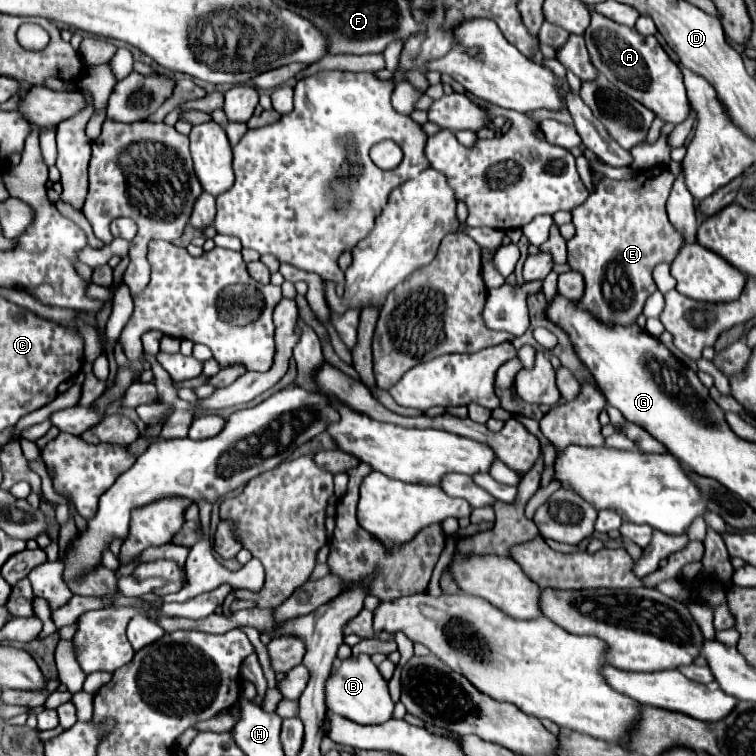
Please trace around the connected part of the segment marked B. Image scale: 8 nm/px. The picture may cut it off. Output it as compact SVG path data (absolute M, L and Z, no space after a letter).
M368 655L336 661L334 667L336 669L326 681L326 705L330 711L362 725L380 725L392 719L394 701L388 691L388 681L380 675L378 667L370 661Z

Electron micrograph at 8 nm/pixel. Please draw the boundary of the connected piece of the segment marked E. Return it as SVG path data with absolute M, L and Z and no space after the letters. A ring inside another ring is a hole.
M652 167L652 169L640 171L632 181L614 181L614 179L604 177L604 179L596 185L596 191L594 191L592 195L588 195L588 199L586 199L582 205L578 205L578 207L572 209L572 223L574 223L574 227L576 227L576 233L574 233L574 237L568 241L568 265L570 265L570 269L582 273L584 283L586 283L586 289L584 289L582 299L578 301L578 307L580 307L582 311L590 311L590 313L592 313L596 319L600 319L602 323L610 323L610 325L630 325L630 323L634 323L636 317L642 313L644 301L656 291L656 283L654 283L654 279L652 279L652 269L654 269L654 265L660 263L660 261L674 261L674 257L678 255L678 251L680 251L680 247L682 247L682 235L670 225L668 215L666 215L666 199L668 199L668 195L670 195L672 183L674 183L674 177L672 177L672 173L668 171L668 167Z

